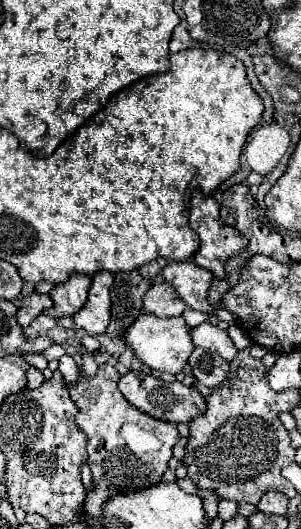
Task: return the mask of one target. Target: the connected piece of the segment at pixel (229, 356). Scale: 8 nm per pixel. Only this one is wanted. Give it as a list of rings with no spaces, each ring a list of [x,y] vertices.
[[[203,322],[199,326],[193,328],[193,340],[195,340],[195,346],[201,346],[201,348],[207,348],[211,352],[217,352],[223,360],[231,362],[235,360],[237,356],[237,348],[233,346],[231,338],[227,336],[227,332],[219,330],[217,326],[213,326],[211,322]]]

